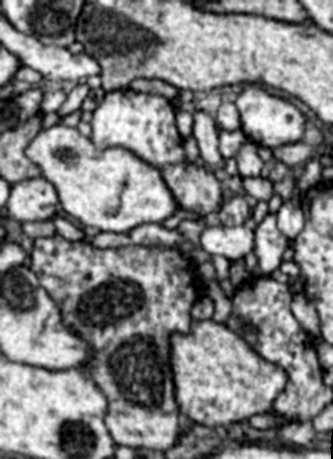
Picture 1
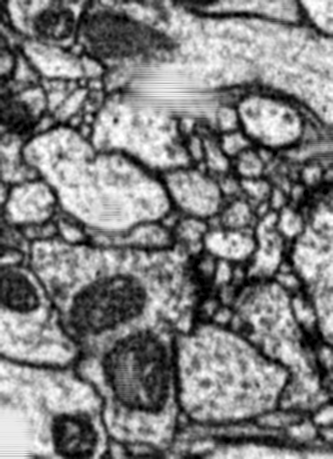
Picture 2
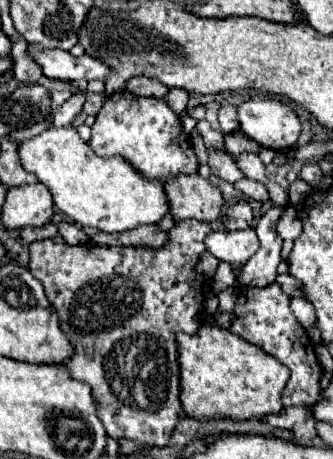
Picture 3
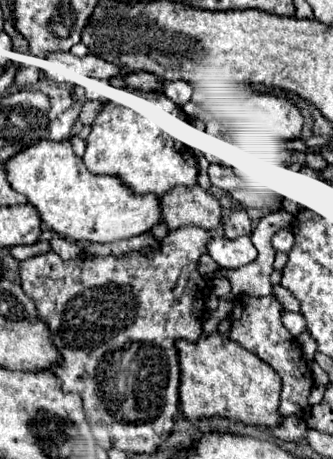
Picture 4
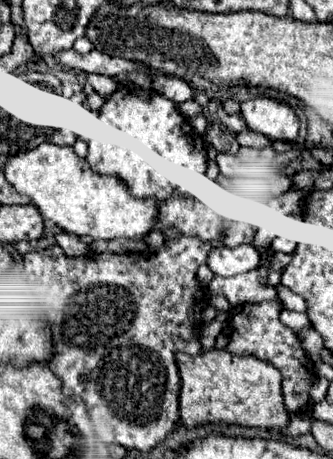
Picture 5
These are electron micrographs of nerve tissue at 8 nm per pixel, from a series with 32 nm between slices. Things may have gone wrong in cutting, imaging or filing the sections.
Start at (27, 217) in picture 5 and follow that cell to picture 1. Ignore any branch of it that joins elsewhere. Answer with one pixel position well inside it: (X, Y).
(30, 201)

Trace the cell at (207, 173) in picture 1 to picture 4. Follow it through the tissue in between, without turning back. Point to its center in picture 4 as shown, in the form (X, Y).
(182, 206)

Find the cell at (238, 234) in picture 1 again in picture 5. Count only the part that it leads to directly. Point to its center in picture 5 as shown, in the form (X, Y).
(225, 262)

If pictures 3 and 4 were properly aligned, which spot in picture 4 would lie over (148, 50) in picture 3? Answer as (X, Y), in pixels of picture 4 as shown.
(150, 47)

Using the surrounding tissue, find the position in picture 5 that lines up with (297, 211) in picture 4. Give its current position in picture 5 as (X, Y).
(306, 192)

